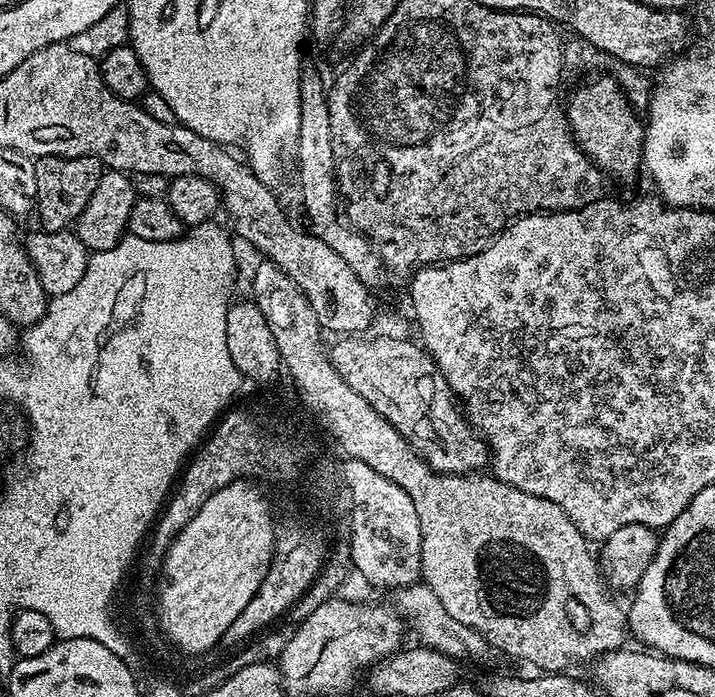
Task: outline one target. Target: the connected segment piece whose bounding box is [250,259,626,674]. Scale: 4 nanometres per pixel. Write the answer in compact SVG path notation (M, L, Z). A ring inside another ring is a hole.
M261 259L259 263L260 265L252 272L252 296L250 296L250 300L251 303L258 306L258 310L262 310L262 318L266 318L266 326L270 326L270 334L274 334L274 346L278 346L280 362L287 361L291 365L292 373L295 373L296 380L299 380L296 393L303 393L304 400L307 400L311 408L315 409L315 412L319 412L319 415L325 418L332 432L350 450L351 459L366 462L366 466L370 466L370 470L382 474L382 478L386 478L390 482L402 486L402 490L406 490L406 494L410 494L410 502L414 502L414 510L418 510L418 522L420 523L420 533L422 534L420 575L423 583L428 584L430 590L434 590L434 594L438 594L438 602L442 602L442 606L446 608L446 614L450 614L450 618L456 618L458 622L462 622L462 626L470 626L475 632L481 632L484 636L488 637L489 641L499 651L501 648L508 655L516 656L515 659L517 661L525 660L526 662L534 662L535 665L540 667L541 673L544 674L564 674L571 669L568 668L571 664L580 664L583 660L585 662L591 662L604 652L616 652L619 648L625 647L625 609L623 607L619 608L608 597L609 589L602 579L602 569L597 557L594 555L594 552L588 549L591 548L589 541L584 539L583 534L578 530L578 526L574 526L574 522L570 522L568 515L558 506L554 506L554 502L550 502L546 498L538 498L534 494L526 494L522 490L518 490L514 486L510 486L506 482L497 480L488 474L449 474L447 472L435 472L410 447L408 441L402 438L402 434L398 434L398 430L394 425L388 427L387 424L384 424L383 420L380 420L379 416L375 416L375 411L368 408L368 405L364 404L363 400L360 400L359 396L353 396L352 392L344 388L344 384L340 383L336 375L333 375L331 368L328 368L328 365L321 359L320 353L315 349L315 343L322 338L322 329L318 318L310 306L310 302L300 293L300 287L278 265L273 264L272 261Z

